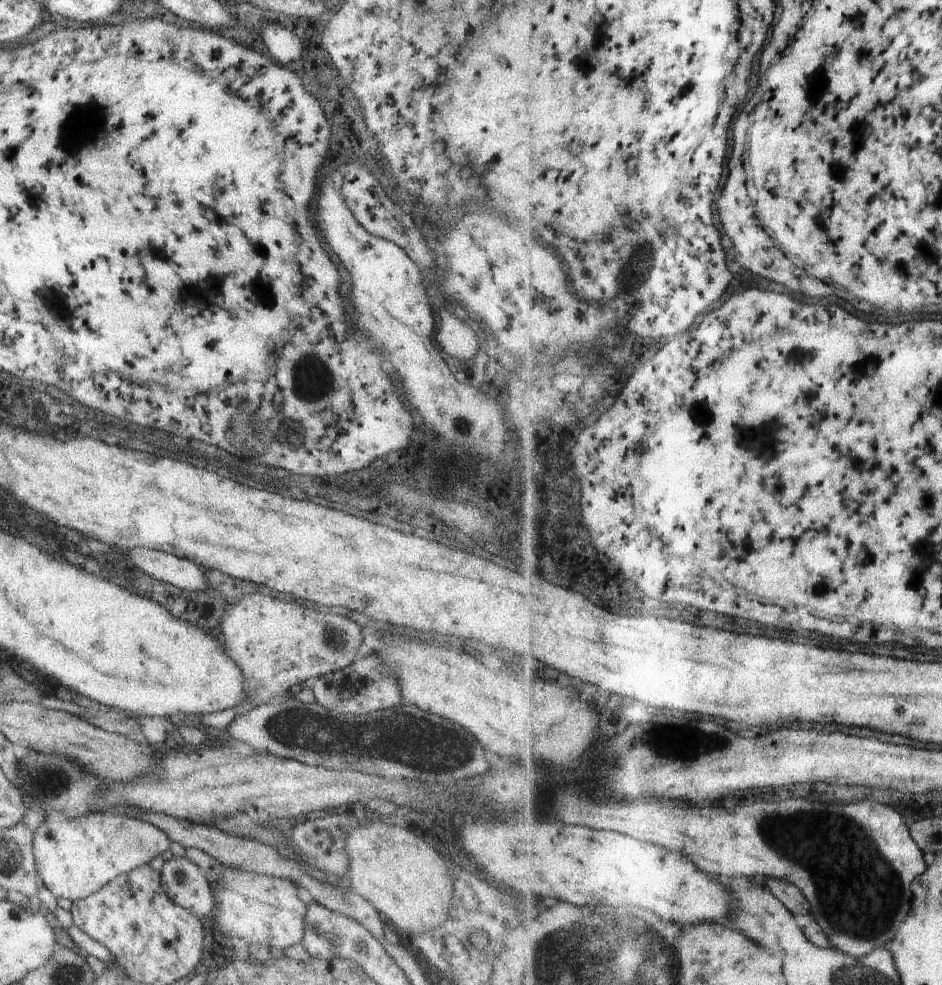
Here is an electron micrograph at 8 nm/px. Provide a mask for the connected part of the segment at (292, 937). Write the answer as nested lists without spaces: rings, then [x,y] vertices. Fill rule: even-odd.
[[[223,868],[223,880],[213,886],[217,890],[217,904],[213,913],[216,930],[221,930],[232,941],[242,938],[248,946],[263,943],[272,950],[278,948],[284,951],[288,946],[303,941],[303,918],[307,906],[298,897],[296,888],[299,885],[286,879]]]

